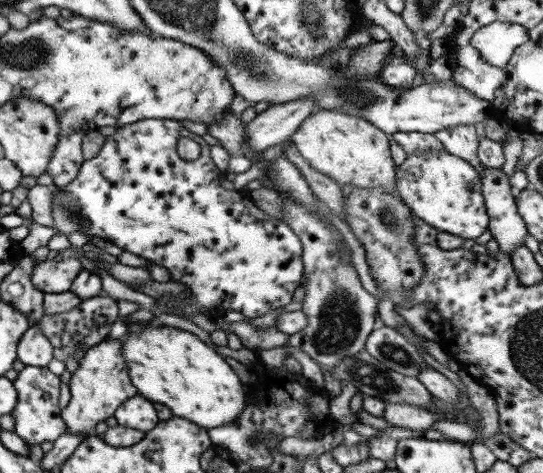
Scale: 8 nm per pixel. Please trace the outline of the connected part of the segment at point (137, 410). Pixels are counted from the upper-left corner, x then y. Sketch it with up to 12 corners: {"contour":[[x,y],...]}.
{"contour":[[140,396],[114,412],[118,425],[145,434],[160,422],[152,402]]}

